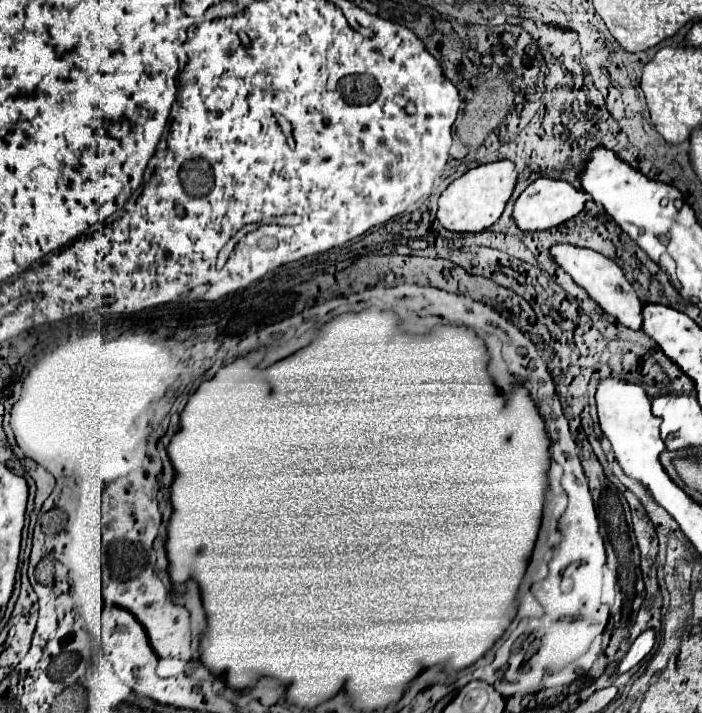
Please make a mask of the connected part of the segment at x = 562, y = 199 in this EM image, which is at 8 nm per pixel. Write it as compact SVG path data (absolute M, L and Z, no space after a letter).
M542 177L538 181L534 181L532 185L528 185L524 189L524 193L516 199L514 211L512 211L512 219L516 221L518 229L524 231L524 233L552 229L552 227L556 227L556 225L572 219L574 215L578 215L588 199L590 197L586 197L584 191L576 189L574 185L570 185L566 181L554 181L554 179Z

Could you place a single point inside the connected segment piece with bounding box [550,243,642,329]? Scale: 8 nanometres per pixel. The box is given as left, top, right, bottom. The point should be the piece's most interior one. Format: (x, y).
(602, 279)

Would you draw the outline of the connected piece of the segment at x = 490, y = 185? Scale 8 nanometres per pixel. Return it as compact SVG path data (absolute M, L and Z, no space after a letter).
M494 161L470 169L468 173L452 181L448 189L440 195L438 213L436 213L438 223L454 233L478 233L488 229L502 215L504 205L510 199L512 189L516 185L516 177L518 173L510 161Z

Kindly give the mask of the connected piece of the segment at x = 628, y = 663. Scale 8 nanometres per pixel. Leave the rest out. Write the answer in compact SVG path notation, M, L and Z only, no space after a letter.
M646 629L630 647L630 651L624 655L624 659L620 661L620 669L616 669L616 673L624 673L628 669L632 669L634 665L638 665L648 653L650 649L654 647L654 641L656 641L656 633L654 629Z

